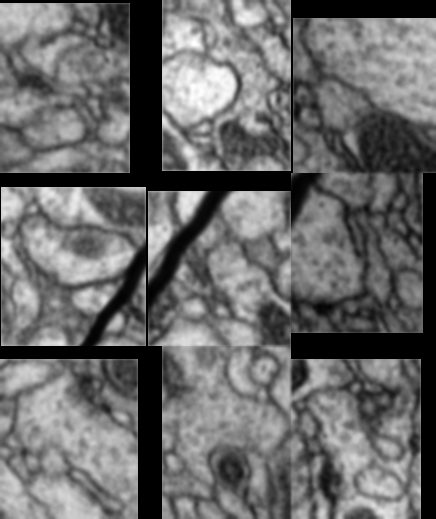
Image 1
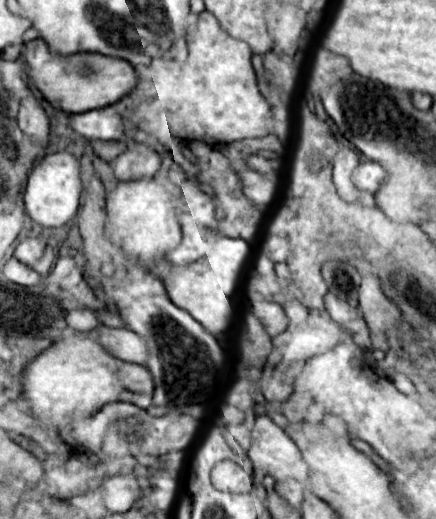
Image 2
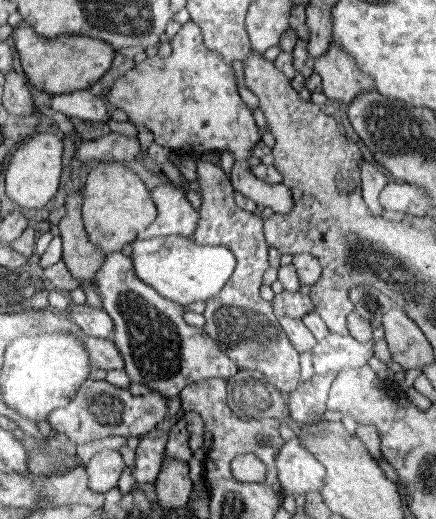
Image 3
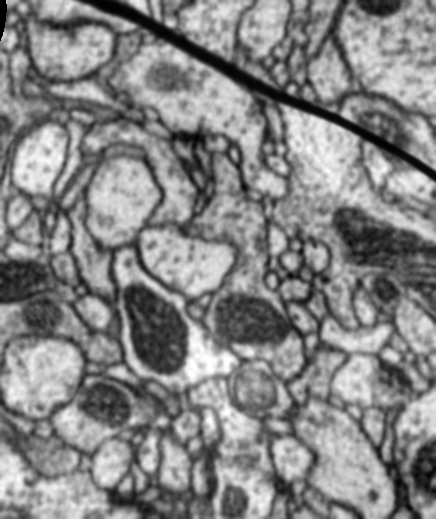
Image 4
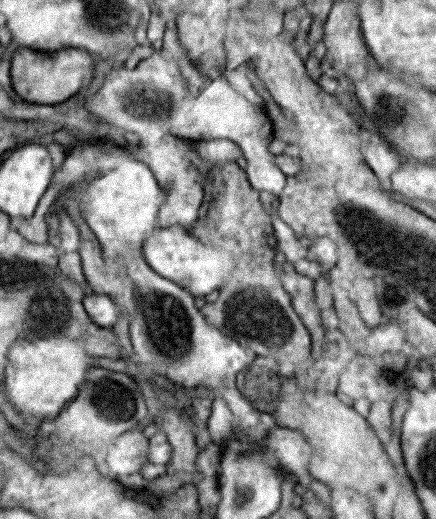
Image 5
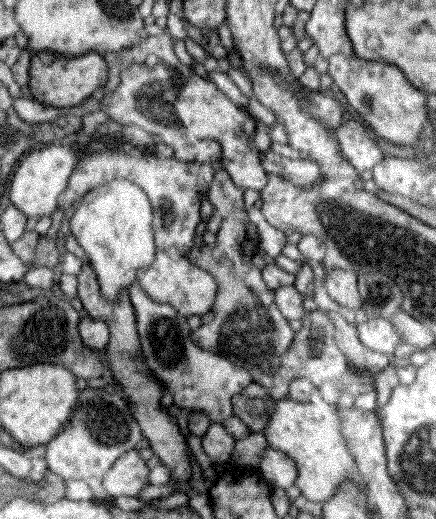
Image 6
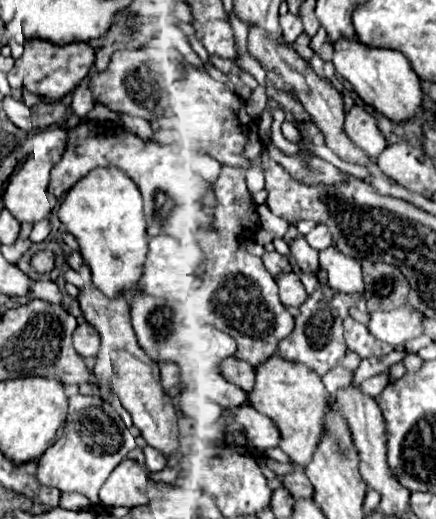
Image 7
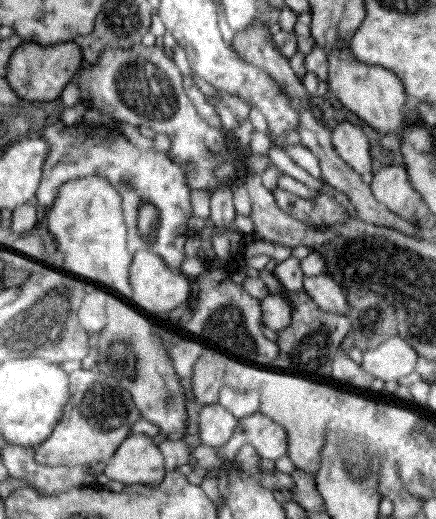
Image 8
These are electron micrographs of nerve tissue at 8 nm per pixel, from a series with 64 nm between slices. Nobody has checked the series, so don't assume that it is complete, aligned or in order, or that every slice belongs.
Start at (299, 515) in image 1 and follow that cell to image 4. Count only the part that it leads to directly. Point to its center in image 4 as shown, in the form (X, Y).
(175, 473)

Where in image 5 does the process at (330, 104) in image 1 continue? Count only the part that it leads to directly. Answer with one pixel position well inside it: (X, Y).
(344, 39)

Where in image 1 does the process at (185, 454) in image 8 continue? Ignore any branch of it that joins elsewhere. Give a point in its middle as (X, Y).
(125, 100)

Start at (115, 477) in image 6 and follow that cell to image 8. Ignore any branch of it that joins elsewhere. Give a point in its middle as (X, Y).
(137, 461)

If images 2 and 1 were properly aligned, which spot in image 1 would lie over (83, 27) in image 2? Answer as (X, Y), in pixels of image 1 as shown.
(83, 203)

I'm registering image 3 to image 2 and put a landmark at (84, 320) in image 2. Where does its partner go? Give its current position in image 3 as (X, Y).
(63, 300)

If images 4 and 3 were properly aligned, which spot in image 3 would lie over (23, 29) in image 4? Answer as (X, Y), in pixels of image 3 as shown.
(16, 42)

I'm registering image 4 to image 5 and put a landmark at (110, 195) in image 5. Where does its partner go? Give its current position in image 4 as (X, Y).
(106, 192)

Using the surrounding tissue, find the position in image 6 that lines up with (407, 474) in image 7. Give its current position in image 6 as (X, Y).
(403, 483)

